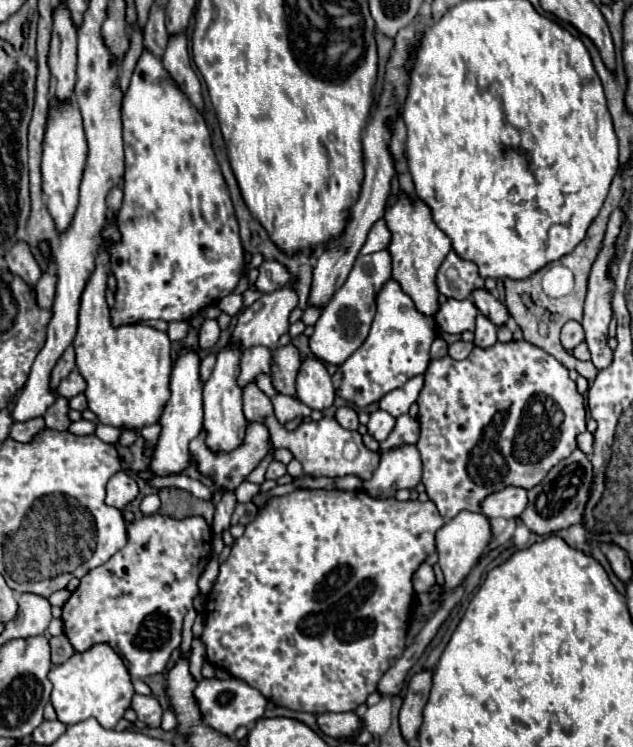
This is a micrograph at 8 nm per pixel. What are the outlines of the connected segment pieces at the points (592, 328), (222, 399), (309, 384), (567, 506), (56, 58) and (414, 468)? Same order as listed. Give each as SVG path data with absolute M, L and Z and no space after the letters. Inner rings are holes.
M601 250L591 268L585 312L583 312L583 320L581 320L585 338L587 338L587 346L591 352L591 362L599 370L607 368L613 360L613 350L607 344L613 282L609 282L609 278L605 278L605 262L609 262L609 250Z
M225 346L217 354L215 370L205 382L203 388L203 430L205 430L205 444L213 454L229 454L243 444L247 418L243 416L243 392L237 386L237 370L239 370L241 350L237 346Z
M307 358L297 374L297 398L313 410L327 410L333 406L335 388L331 376L321 360Z
M575 450L569 458L563 458L557 466L553 466L553 470L549 470L549 474L535 488L529 490L529 504L521 514L523 524L539 536L555 534L573 524L579 524L581 514L585 510L585 502L589 500L591 480L593 466L589 458L581 450Z
M63 4L57 6L53 14L53 32L51 32L51 48L47 56L47 64L51 76L55 78L55 94L57 102L67 102L73 94L75 86L75 70L77 70L77 30L69 18L69 10Z
M401 446L381 454L373 476L363 482L363 490L371 498L391 498L397 490L413 490L421 482L421 458L415 446Z

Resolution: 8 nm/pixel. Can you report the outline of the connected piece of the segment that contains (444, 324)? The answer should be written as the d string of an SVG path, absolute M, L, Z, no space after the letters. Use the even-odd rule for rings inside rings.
M449 298L445 304L439 306L435 314L435 322L441 332L447 334L461 334L465 330L475 330L475 318L479 310L473 300L453 300Z

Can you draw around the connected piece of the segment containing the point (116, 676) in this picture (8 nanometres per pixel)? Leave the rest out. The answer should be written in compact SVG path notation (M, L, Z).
M93 646L93 650L87 650L85 654L73 654L65 664L51 668L49 680L53 684L51 704L55 706L57 720L65 726L95 718L103 728L115 728L135 694L131 676L125 670L121 656L111 646Z

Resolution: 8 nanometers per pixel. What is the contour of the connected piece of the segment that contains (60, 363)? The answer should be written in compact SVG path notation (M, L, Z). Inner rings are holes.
M69 346L69 348L63 352L63 356L57 360L57 364L55 364L53 372L51 372L51 382L49 382L51 390L55 390L55 388L59 386L59 382L61 382L73 368L75 368L75 352L73 352L73 346Z

